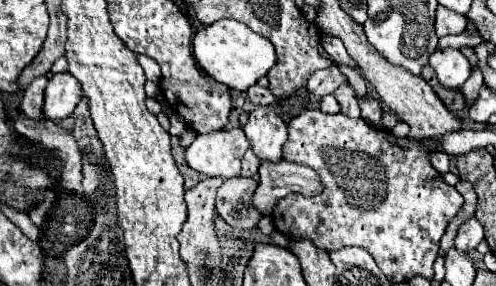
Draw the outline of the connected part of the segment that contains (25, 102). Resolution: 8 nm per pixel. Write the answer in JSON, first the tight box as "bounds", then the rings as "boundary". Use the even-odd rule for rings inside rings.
{"bounds":[20,77,48,121],"boundary":[[[38,77],[34,79],[26,91],[24,91],[24,97],[22,97],[22,103],[20,103],[20,109],[26,117],[34,119],[34,121],[44,121],[44,113],[42,113],[42,105],[44,105],[44,89],[46,89],[46,83],[48,83],[48,77]]]}

